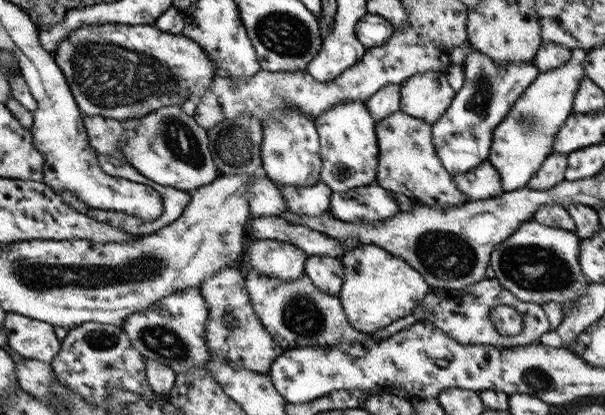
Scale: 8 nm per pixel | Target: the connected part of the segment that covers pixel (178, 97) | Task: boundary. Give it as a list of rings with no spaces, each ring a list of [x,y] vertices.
[[[80,25],[58,43],[53,60],[84,117],[102,116],[120,122],[142,117],[159,107],[180,106],[188,98],[200,99],[206,95],[211,79],[218,76],[215,65],[198,44],[182,35],[164,33],[154,25]]]

